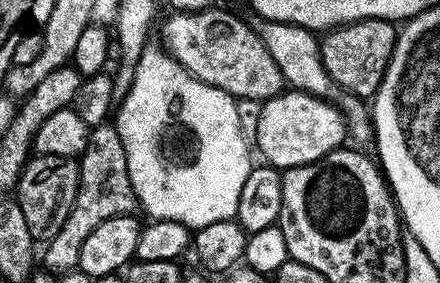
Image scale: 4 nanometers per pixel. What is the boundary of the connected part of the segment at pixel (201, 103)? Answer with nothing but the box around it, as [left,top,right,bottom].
[114,46,254,230]

